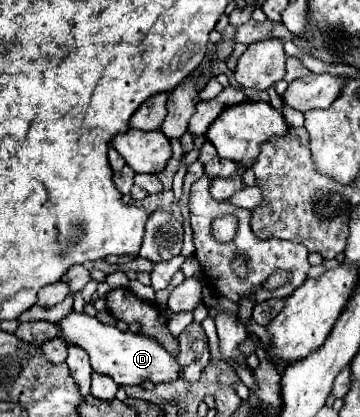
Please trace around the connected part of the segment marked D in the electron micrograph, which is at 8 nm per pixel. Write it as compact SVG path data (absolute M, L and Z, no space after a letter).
M70 312L68 318L64 318L60 322L62 334L60 338L66 344L76 344L80 348L84 348L90 356L90 364L96 372L110 376L118 386L136 386L136 384L144 384L146 380L150 380L152 384L162 384L162 382L174 382L178 378L182 378L182 368L176 360L176 356L172 352L168 352L158 340L148 338L144 334L134 334L130 330L122 332L116 326L108 326L102 324L100 320L88 316L88 314L78 314L78 312Z

